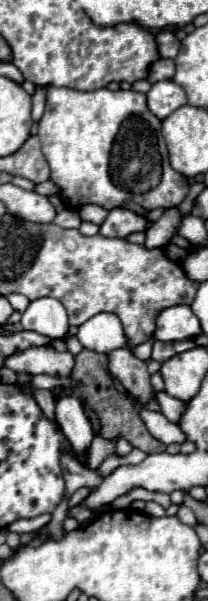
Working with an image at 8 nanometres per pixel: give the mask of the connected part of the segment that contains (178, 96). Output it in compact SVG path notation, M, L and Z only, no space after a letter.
M173 81L153 83L151 91L147 93L149 111L151 111L153 115L157 115L159 119L169 117L175 109L183 107L185 103L187 103L185 91L183 91L177 83L173 83Z

